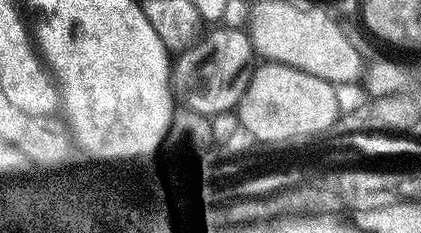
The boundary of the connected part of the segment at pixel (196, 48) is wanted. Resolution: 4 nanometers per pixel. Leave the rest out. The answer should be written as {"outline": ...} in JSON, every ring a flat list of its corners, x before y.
{"outline":[[212,26,208,33,183,49,184,53,170,64,170,87,173,97,185,109,211,118,220,112,232,112,239,105,240,94,254,64,252,39,243,27]]}

